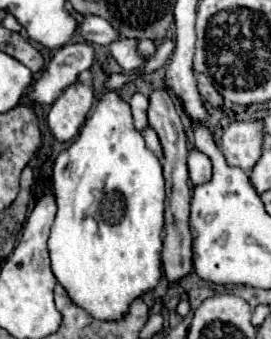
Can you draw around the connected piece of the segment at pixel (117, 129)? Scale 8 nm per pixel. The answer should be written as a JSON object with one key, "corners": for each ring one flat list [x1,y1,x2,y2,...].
{"corners":[[106,91,92,115,80,129,78,139,62,151,52,169,52,191,58,213,48,239,52,273,68,291,78,307,84,307,94,319,120,319,128,313,132,299,154,289,162,275,162,227,164,227,164,177,162,165,144,145,144,137,132,123,128,103,116,93]]}

